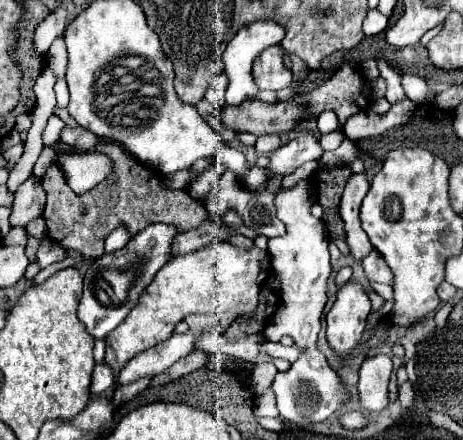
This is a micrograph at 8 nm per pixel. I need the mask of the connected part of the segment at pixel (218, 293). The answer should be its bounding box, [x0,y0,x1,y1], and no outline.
[106,242,270,370]

